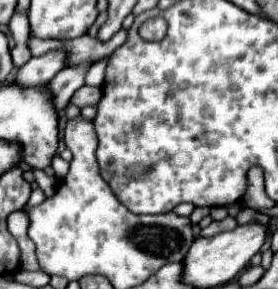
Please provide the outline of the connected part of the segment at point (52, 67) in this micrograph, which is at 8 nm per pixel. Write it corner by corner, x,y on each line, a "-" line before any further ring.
50,50
38,58
30,58
16,74
16,82
22,86
38,86
48,84
64,66
66,66
64,50

